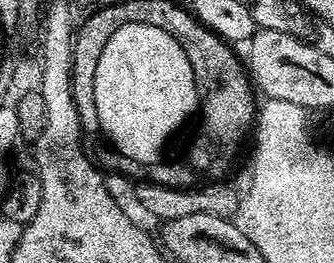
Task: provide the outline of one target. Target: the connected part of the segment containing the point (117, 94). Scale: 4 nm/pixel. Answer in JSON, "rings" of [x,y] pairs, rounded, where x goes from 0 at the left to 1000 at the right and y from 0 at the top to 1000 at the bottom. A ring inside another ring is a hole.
{"rings":[[[365,91],[323,125],[326,156],[299,175],[281,281],[281,357],[287,468],[302,468],[326,532],[386,608],[410,624],[455,627],[473,605],[482,559],[506,532],[506,513],[527,494],[566,437],[581,437],[593,407],[584,297],[572,243],[512,125],[422,91]]]}

